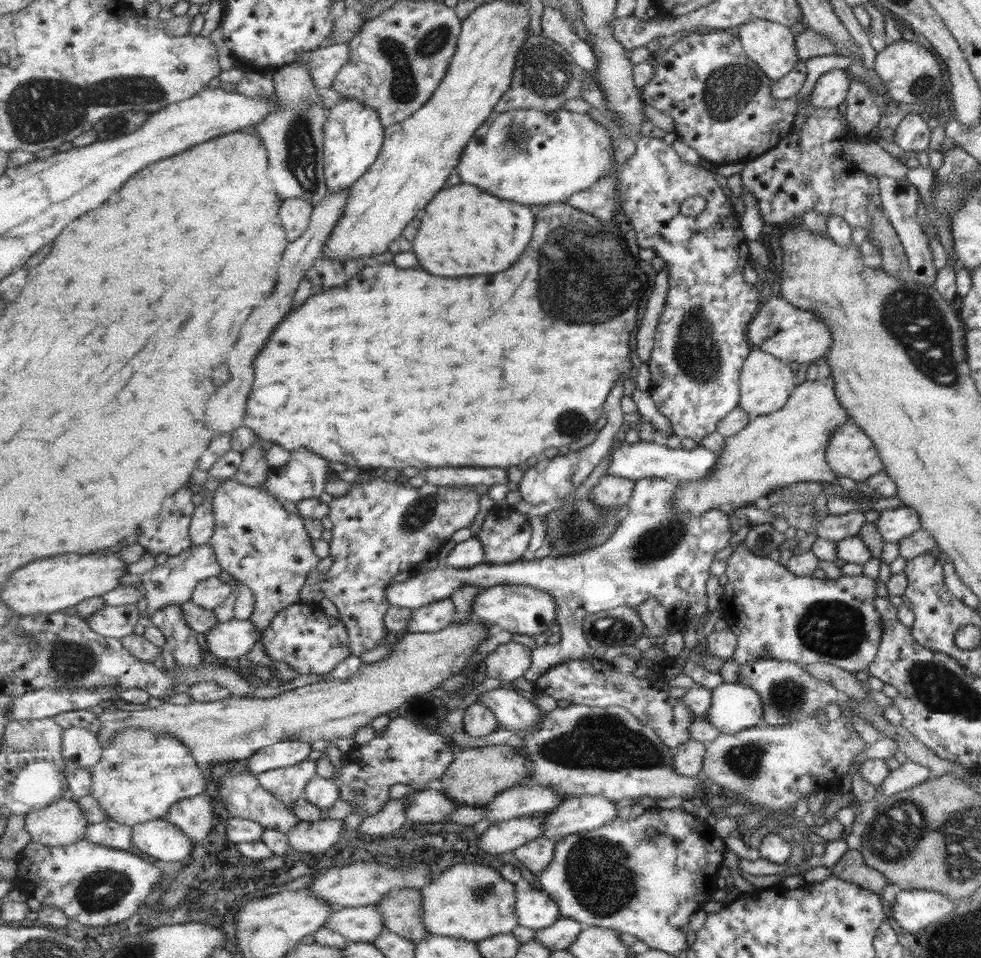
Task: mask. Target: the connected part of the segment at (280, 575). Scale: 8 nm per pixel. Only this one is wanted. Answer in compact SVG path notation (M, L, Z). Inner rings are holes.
M234 478L227 480L221 487L219 487L215 491L215 496L212 498L212 504L214 507L214 512L217 518L217 527L215 530L215 535L211 538L209 544L212 544L217 552L217 557L223 571L227 574L231 574L235 576L235 578L239 579L239 582L245 583L255 591L255 599L257 599L257 606L255 606L255 612L253 612L251 618L252 622L259 628L259 631L262 632L262 638L264 637L264 631L267 628L271 628L271 622L275 620L275 615L285 609L285 607L300 602L299 594L301 594L301 590L304 590L307 586L305 582L307 582L307 577L311 574L311 570L317 568L317 564L319 564L319 556L315 554L315 548L313 548L313 541L311 536L309 536L309 532L307 532L307 528L305 528L305 522L303 522L304 518L301 518L299 515L291 514L291 512L287 512L283 506L281 506L280 500L275 500L271 494L267 494L264 488L260 488L260 490L249 490L249 486L241 486L239 481L236 481Z

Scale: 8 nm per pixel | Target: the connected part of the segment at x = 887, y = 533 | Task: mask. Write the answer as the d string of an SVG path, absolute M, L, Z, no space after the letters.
M907 506L883 510L874 526L883 543L899 543L903 538L921 529L919 516Z

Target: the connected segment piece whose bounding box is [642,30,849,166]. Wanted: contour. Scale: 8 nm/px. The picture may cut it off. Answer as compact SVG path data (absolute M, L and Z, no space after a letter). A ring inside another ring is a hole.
M721 30L693 31L671 46L662 58L655 59L654 78L644 87L642 99L646 106L651 106L674 119L678 138L695 150L701 160L713 166L731 162L743 164L767 153L767 150L774 148L782 138L788 136L793 128L791 121L797 103L803 101L805 95L809 95L821 74L833 68L845 70L849 60L838 55L813 56L802 65L807 70L803 87L795 96L777 99L771 97L770 82L746 55L739 38Z

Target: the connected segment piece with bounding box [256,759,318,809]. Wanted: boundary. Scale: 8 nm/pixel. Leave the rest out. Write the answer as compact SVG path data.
M307 759L299 764L288 766L287 768L263 772L258 774L256 778L265 789L271 791L271 793L279 797L287 807L293 809L297 801L304 799L305 788L307 788L307 784L309 784L316 775L318 775L317 761Z

